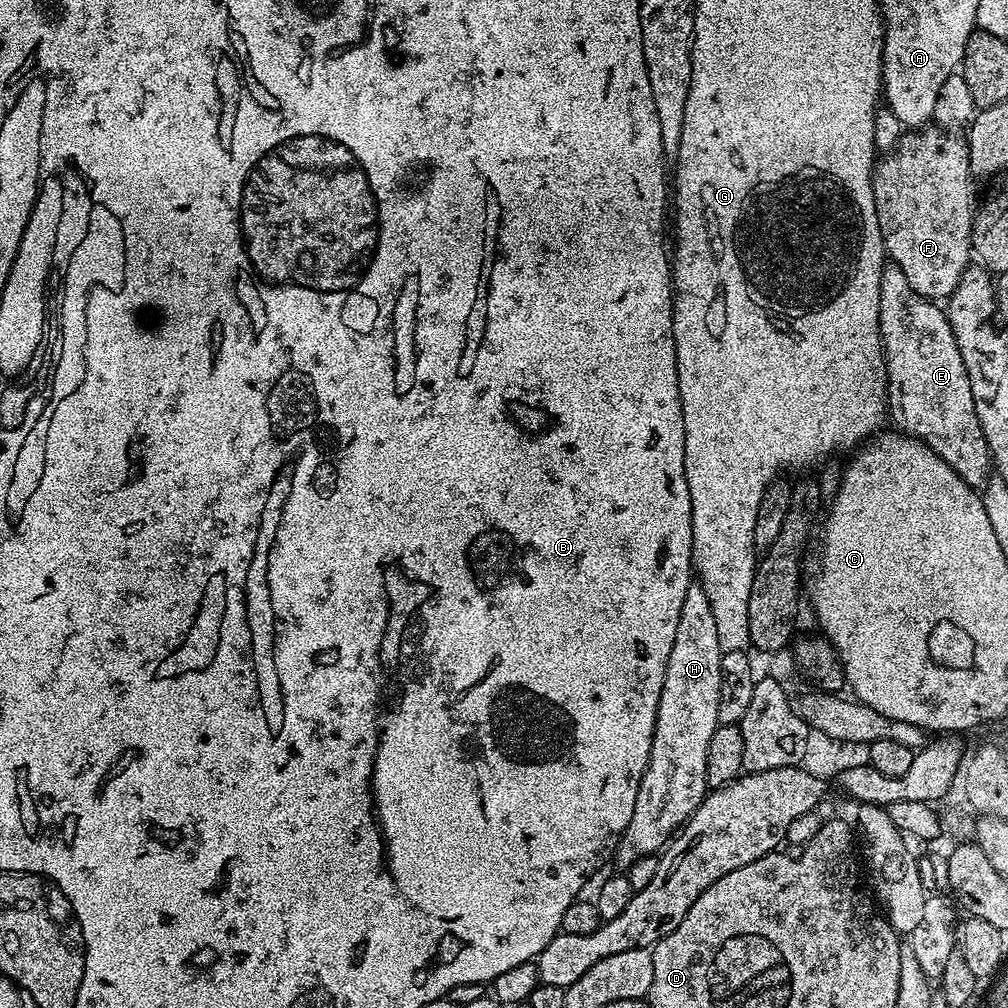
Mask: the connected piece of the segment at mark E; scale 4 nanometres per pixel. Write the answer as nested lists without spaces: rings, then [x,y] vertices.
[[[888,262],[882,270],[878,318],[880,340],[884,343],[884,361],[888,367],[888,412],[891,423],[893,420],[896,423],[893,425],[899,431],[930,446],[930,450],[934,450],[934,454],[938,454],[938,458],[942,458],[942,462],[946,462],[971,488],[983,489],[988,475],[991,477],[994,472],[992,456],[988,452],[981,423],[978,422],[966,365],[959,354],[947,311],[939,303],[918,295],[898,265]]]

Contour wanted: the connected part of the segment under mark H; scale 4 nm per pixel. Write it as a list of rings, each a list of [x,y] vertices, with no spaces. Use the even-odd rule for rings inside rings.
[[[694,582],[686,590],[686,599],[682,602],[682,614],[678,618],[678,630],[674,634],[674,650],[670,650],[670,662],[666,662],[666,678],[662,682],[662,698],[658,702],[658,714],[656,715],[656,725],[654,726],[654,738],[650,746],[650,758],[646,770],[642,774],[642,782],[638,786],[638,798],[634,802],[634,814],[630,814],[630,826],[626,826],[623,836],[618,841],[618,847],[614,857],[615,863],[620,863],[624,870],[628,870],[636,860],[643,856],[655,856],[679,833],[680,829],[687,824],[688,819],[698,810],[698,806],[708,795],[710,787],[707,782],[707,751],[710,748],[710,740],[714,736],[717,725],[720,724],[718,718],[718,698],[720,697],[720,687],[722,686],[722,670],[720,669],[720,657],[722,649],[718,642],[718,625],[714,623],[714,610],[710,610],[710,598],[706,598],[706,590],[698,582]]]

